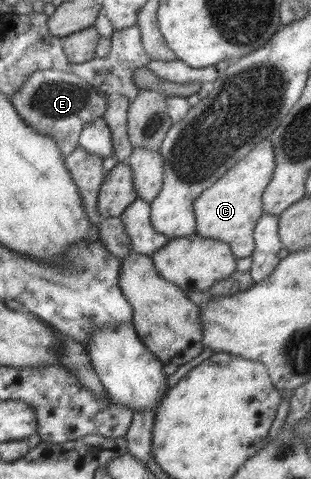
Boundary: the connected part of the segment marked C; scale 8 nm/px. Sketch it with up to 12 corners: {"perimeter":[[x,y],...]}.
{"perimeter":[[259,141],[192,203],[195,234],[251,256],[273,147]]}

